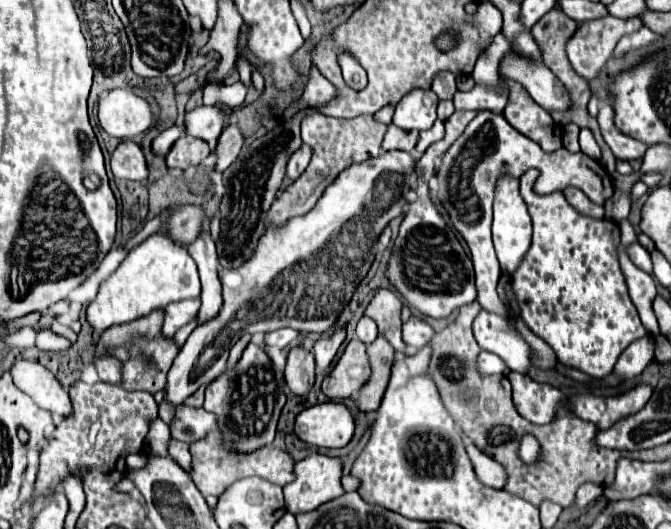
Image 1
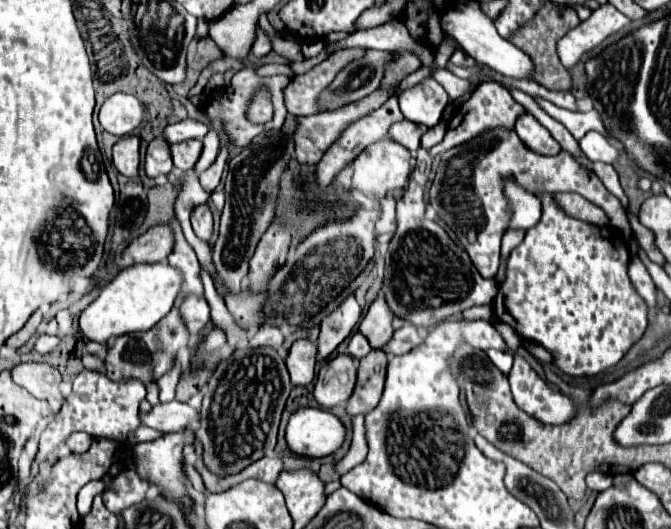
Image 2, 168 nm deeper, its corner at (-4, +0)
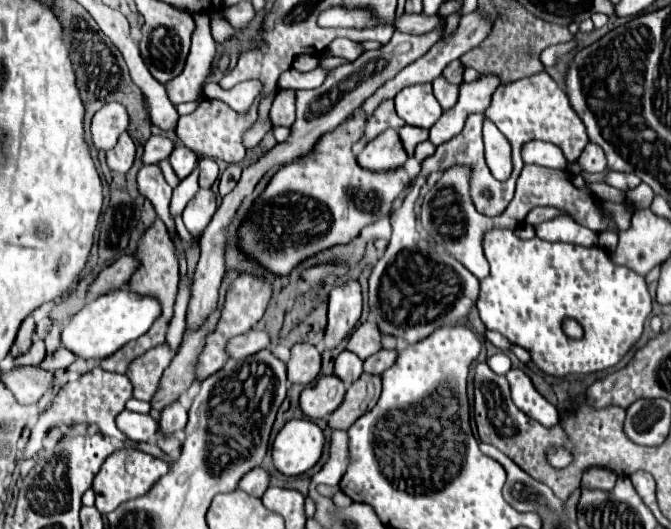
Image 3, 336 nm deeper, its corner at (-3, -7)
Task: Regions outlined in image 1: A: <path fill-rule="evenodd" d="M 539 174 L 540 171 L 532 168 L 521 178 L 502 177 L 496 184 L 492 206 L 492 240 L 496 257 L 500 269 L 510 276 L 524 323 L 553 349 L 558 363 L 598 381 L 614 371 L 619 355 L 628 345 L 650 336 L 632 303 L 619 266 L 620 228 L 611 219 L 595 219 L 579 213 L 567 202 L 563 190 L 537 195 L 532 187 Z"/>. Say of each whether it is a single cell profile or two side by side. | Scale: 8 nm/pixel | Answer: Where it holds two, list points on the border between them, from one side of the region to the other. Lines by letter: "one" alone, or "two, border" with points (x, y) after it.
A: two, border (518, 178), (518, 191), (527, 206), (527, 212), (531, 219), (531, 242), (511, 276)

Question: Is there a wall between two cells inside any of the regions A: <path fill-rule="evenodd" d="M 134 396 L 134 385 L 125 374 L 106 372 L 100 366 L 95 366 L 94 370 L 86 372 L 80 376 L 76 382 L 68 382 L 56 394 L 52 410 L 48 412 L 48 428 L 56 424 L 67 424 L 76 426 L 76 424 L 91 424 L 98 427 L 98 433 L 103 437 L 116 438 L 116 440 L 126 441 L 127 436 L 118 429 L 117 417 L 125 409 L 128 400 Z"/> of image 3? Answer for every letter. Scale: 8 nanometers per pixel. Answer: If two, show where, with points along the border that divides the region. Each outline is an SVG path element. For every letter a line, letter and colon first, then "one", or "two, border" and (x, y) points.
A: one

